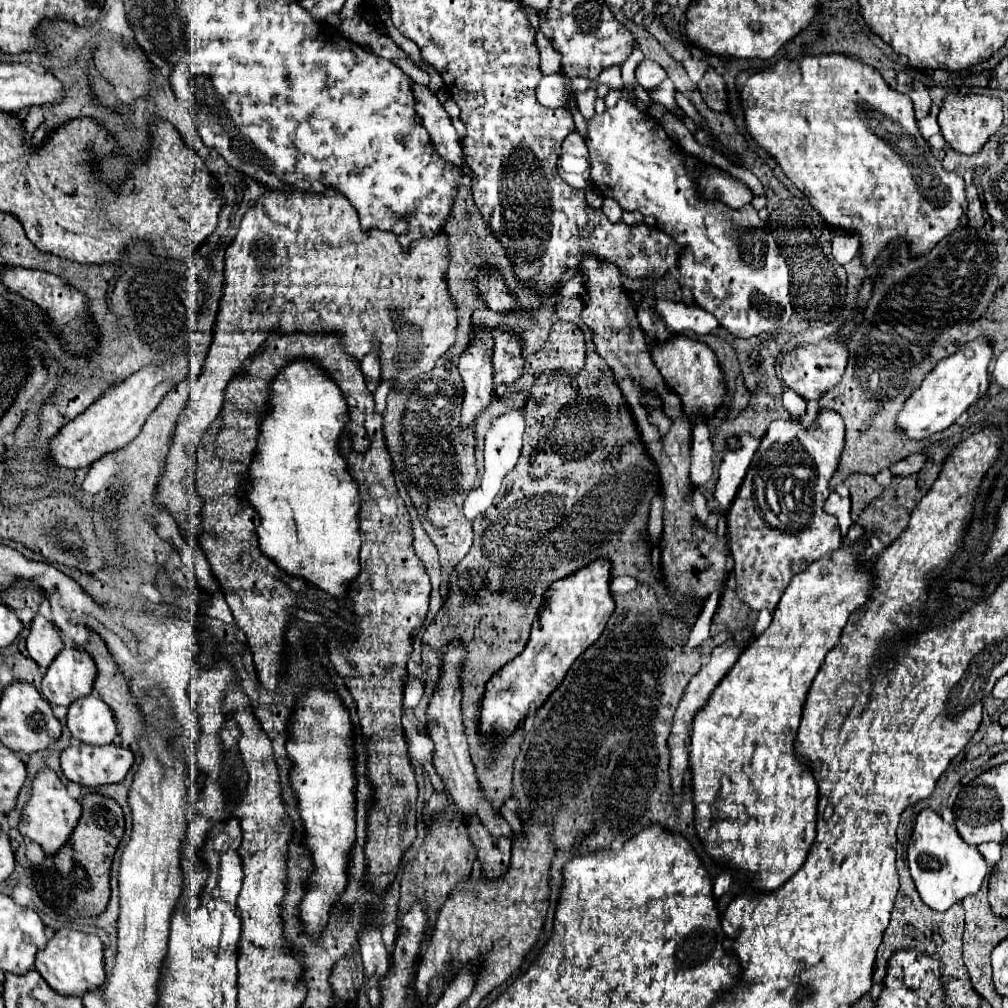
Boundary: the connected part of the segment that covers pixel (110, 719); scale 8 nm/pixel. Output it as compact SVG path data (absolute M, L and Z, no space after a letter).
M90 694L68 708L68 730L84 744L104 746L112 744L116 736L116 722L112 710L102 702L102 698Z

